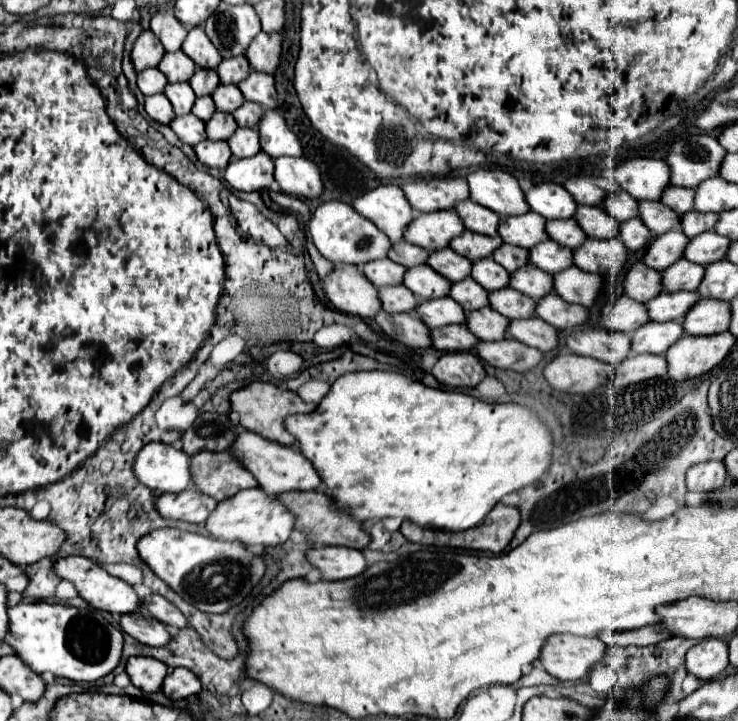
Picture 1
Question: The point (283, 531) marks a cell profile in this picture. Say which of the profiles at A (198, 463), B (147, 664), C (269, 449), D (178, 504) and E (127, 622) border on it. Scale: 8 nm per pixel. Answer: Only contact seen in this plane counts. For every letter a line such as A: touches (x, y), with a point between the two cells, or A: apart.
A: touches (237, 492)
B: apart
C: touches (266, 491)
D: touches (210, 513)
E: apart

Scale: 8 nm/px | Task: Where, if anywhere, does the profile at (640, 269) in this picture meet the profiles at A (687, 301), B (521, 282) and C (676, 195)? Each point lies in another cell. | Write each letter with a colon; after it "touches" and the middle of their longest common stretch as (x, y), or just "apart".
A: touches (656, 297)
B: apart
C: apart

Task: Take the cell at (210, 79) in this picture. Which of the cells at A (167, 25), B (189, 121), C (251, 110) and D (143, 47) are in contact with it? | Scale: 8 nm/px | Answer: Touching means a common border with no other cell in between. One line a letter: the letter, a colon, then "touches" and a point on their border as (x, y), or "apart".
A: apart
B: apart
C: apart
D: apart

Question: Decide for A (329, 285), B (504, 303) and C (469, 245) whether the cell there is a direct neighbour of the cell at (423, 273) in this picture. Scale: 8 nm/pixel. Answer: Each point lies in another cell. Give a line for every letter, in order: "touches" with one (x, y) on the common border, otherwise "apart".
A: apart
B: apart
C: apart

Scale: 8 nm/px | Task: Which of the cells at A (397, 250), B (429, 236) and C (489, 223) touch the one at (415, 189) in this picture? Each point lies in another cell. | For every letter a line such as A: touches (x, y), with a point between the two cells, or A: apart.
A: apart
B: touches (435, 210)
C: touches (460, 202)

